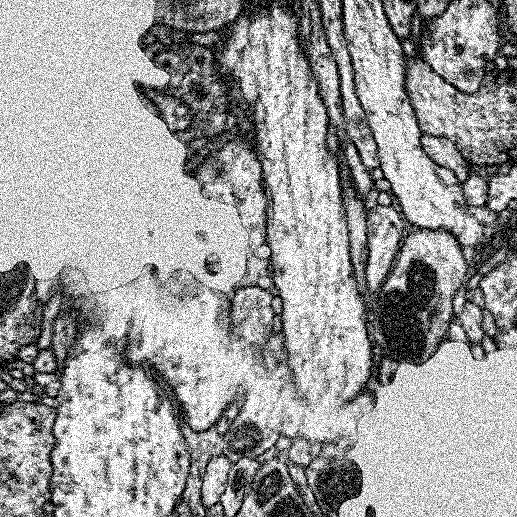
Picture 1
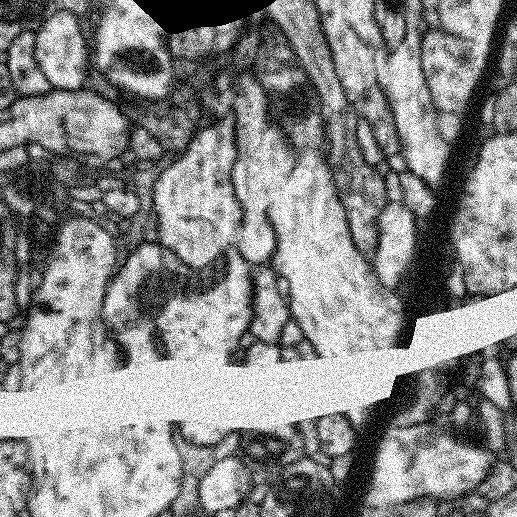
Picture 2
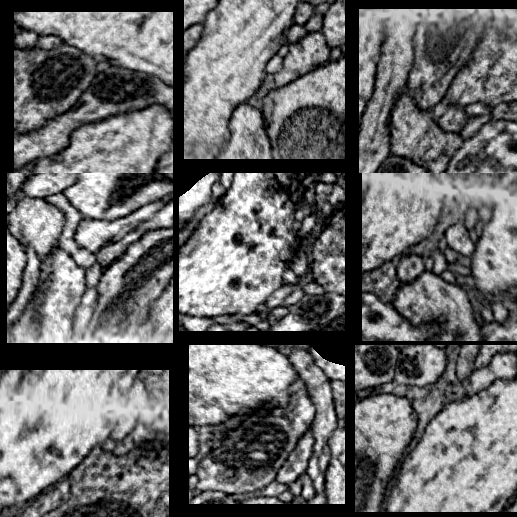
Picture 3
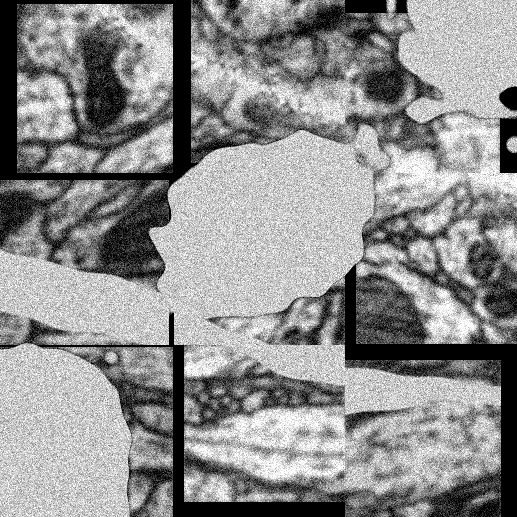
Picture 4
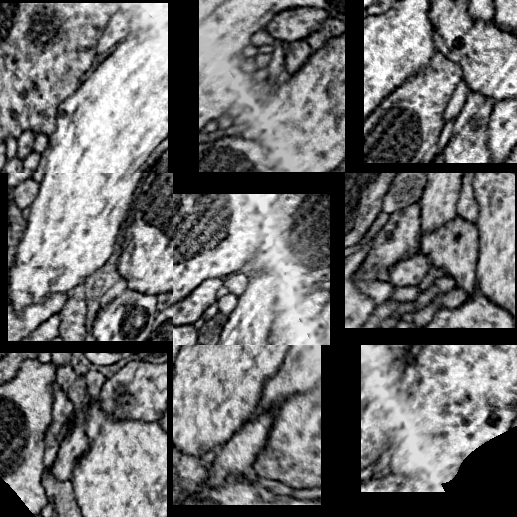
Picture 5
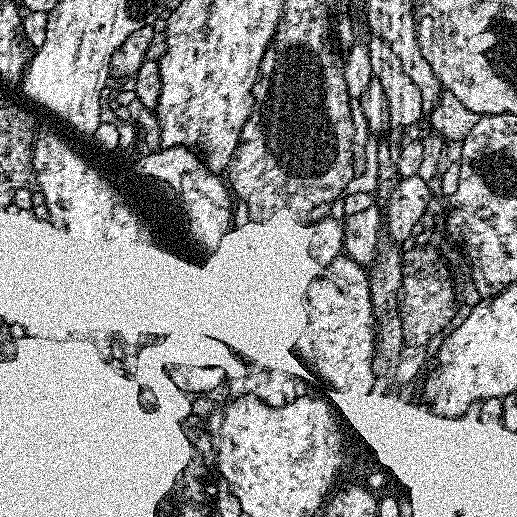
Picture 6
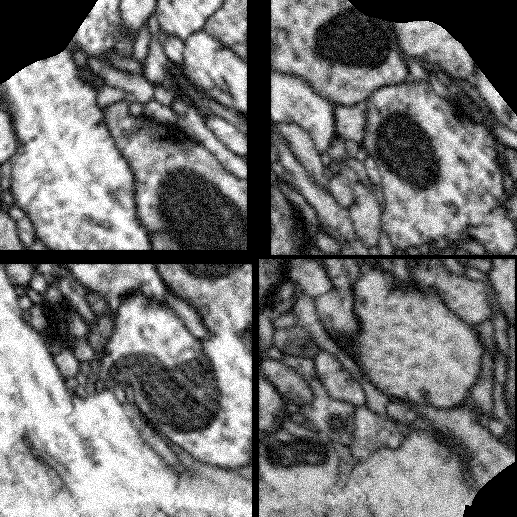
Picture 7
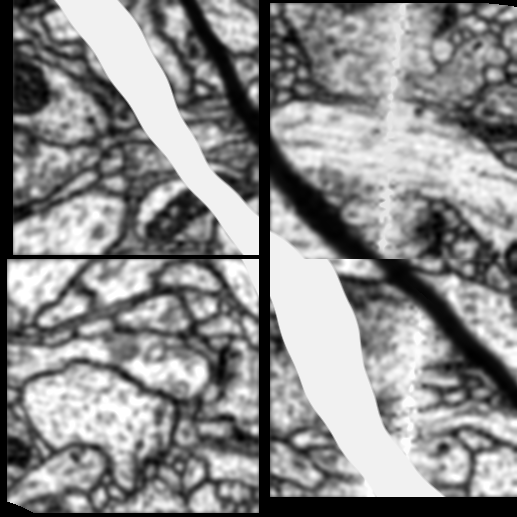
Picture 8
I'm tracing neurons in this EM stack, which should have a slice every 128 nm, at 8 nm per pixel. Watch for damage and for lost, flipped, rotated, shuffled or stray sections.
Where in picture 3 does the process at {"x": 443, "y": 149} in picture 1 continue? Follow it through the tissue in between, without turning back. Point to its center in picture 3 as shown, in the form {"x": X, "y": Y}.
{"x": 34, "y": 222}

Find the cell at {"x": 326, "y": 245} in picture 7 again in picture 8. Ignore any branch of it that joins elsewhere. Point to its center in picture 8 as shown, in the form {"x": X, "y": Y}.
{"x": 194, "y": 472}

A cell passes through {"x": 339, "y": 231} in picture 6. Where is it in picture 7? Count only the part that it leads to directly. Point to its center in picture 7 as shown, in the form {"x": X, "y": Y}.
{"x": 336, "y": 301}

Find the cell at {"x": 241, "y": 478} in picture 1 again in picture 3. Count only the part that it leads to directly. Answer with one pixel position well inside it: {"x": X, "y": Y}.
{"x": 293, "y": 467}

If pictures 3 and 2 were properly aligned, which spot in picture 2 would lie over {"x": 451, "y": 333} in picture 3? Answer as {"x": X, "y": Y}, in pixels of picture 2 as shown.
{"x": 75, "y": 122}

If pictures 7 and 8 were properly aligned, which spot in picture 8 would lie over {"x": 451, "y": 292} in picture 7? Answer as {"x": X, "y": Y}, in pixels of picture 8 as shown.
{"x": 99, "y": 456}

